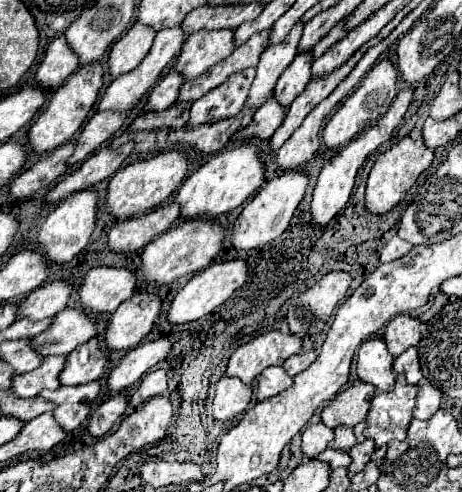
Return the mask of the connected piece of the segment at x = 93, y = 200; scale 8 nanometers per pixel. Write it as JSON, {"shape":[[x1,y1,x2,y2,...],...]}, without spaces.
{"shape":[[82,190,72,196,68,196,40,226,38,240,44,248,50,262,70,262,84,246,90,242,90,236,96,228,96,206,98,206,98,194,94,190]]}

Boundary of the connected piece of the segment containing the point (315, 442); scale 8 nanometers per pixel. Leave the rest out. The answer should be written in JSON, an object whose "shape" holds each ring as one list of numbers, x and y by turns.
{"shape":[[310,424,304,432,302,432,302,452,306,458,314,458,316,454,320,454,322,450,326,450,328,442,334,438,334,432,320,424]]}

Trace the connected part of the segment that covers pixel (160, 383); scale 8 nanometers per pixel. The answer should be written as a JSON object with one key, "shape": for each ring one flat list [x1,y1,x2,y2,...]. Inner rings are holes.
{"shape":[[152,370,142,378,142,382,140,382,138,390,134,392,130,404,140,406,146,400,150,400,162,392,166,392,166,370]]}

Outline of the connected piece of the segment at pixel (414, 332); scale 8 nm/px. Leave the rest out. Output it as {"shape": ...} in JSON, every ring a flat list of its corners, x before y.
{"shape":[[396,316,388,326,386,326,386,332,384,332,384,342,390,350,390,354,396,358,400,356,406,348,410,346,418,346,422,334,420,334,420,320,412,318,412,316]]}

